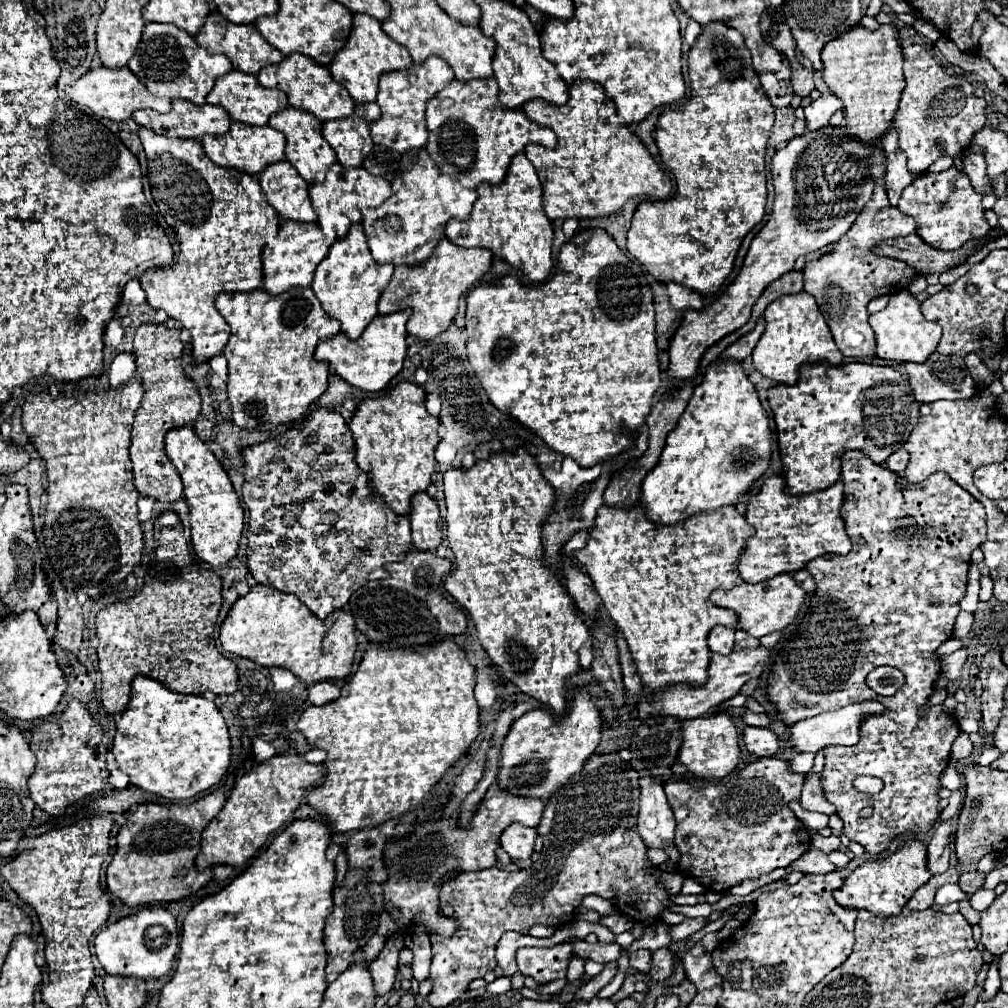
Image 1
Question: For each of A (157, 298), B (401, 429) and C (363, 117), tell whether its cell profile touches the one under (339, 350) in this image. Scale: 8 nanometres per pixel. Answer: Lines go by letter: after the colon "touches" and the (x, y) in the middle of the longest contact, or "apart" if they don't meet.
A: apart
B: touches (379, 392)
C: apart

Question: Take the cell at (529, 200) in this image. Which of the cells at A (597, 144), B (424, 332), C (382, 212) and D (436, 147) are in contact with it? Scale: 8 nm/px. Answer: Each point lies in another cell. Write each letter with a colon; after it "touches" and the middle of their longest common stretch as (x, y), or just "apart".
A: touches (540, 184)
B: touches (470, 247)
C: touches (463, 218)
D: touches (504, 175)

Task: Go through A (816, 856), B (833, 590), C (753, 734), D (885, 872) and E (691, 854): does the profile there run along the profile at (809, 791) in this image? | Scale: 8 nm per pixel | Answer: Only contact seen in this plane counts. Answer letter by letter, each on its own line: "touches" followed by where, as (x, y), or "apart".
A: apart
B: touches (825, 796)
C: apart
D: apart
E: touches (802, 786)

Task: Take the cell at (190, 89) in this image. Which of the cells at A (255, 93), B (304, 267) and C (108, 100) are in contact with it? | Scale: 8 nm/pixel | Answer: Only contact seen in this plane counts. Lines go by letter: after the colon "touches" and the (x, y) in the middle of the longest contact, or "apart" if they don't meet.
A: touches (214, 82)
B: apart
C: touches (146, 86)

